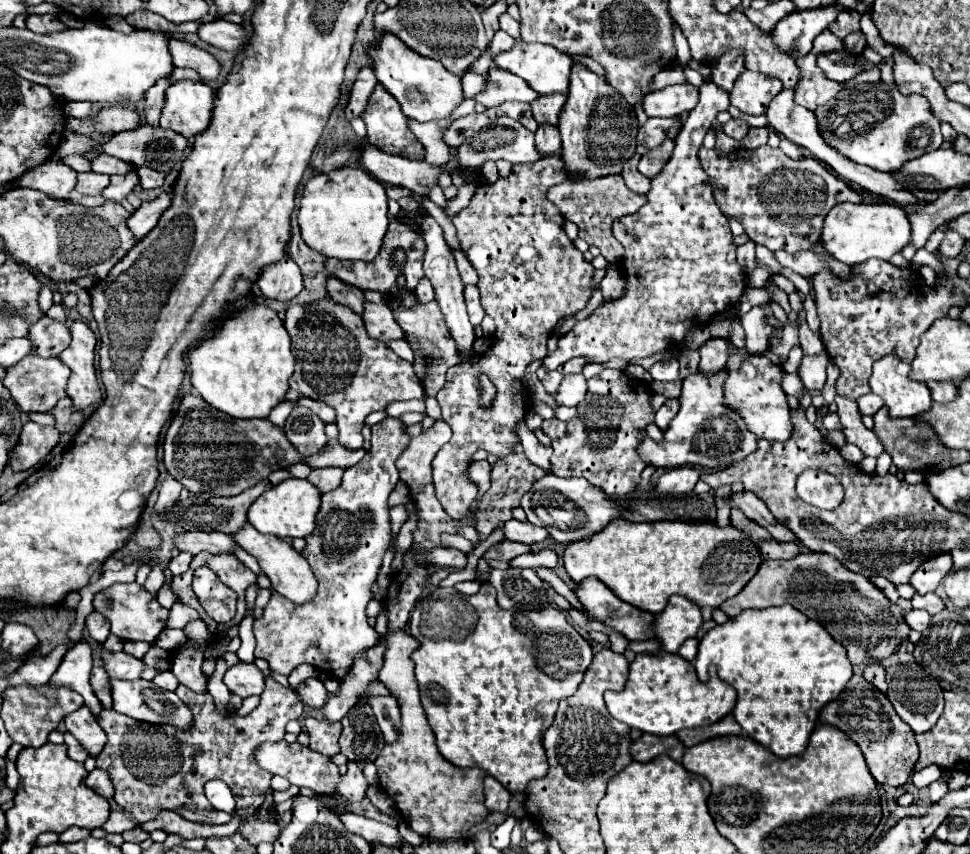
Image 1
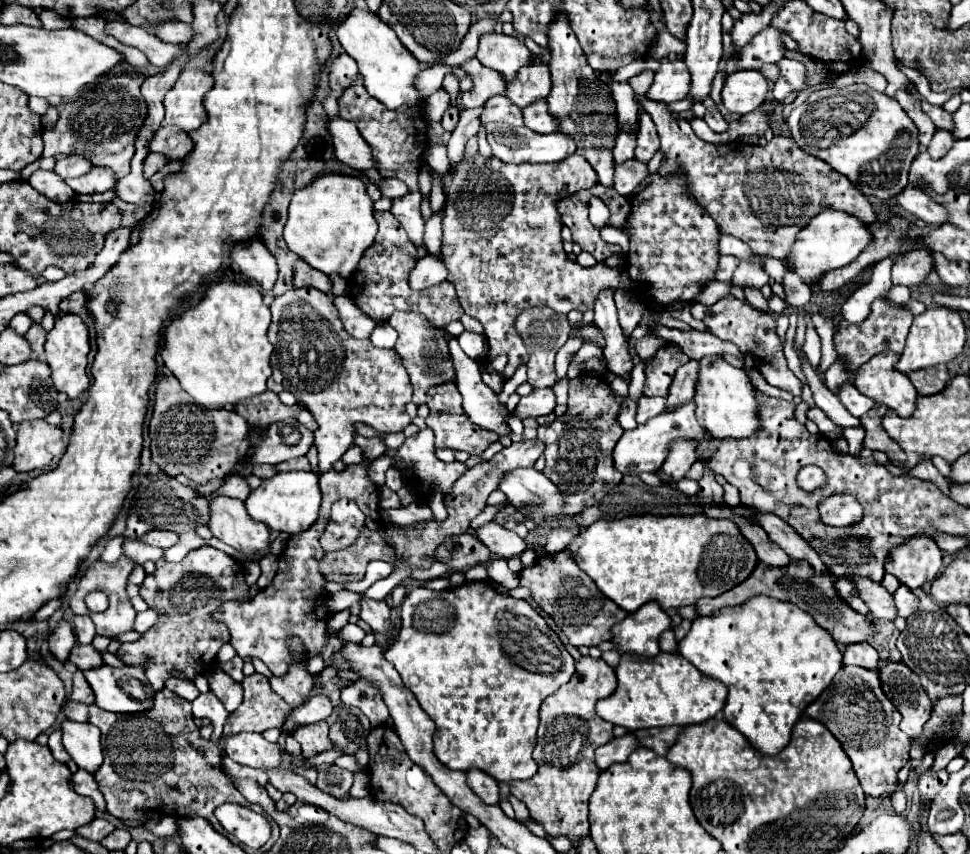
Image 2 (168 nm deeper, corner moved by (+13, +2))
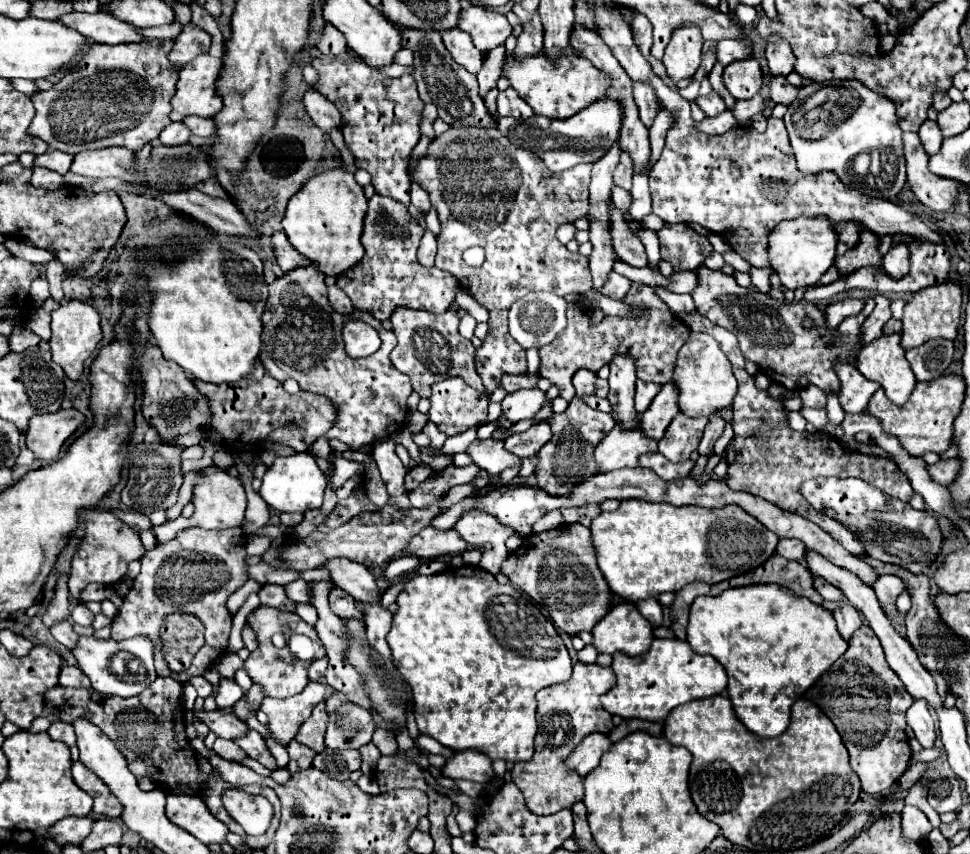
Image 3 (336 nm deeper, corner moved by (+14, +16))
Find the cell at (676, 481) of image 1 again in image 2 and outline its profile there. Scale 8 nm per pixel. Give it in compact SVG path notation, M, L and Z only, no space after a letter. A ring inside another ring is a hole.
M677 438L669 444L669 456L665 460L665 466L661 468L665 474L673 476L675 482L679 482L681 478L685 478L687 470L691 468L693 462L697 462L697 440L685 440L685 438Z

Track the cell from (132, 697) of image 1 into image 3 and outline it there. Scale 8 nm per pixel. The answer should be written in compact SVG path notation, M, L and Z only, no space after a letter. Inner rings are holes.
M82 636L78 646L72 650L78 660L78 666L90 678L92 688L100 694L114 694L122 698L130 698L140 694L147 683L132 683L118 678L112 672L112 656L118 654L118 642L114 640L98 640L94 636Z

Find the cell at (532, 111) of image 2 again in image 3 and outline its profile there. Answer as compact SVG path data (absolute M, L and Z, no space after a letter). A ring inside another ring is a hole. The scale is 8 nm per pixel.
M572 48L556 62L550 62L544 52L524 60L506 60L504 74L510 80L510 86L530 104L530 108L536 114L548 118L570 118L592 102L602 100L610 84L608 78L604 78L586 58L578 56Z

